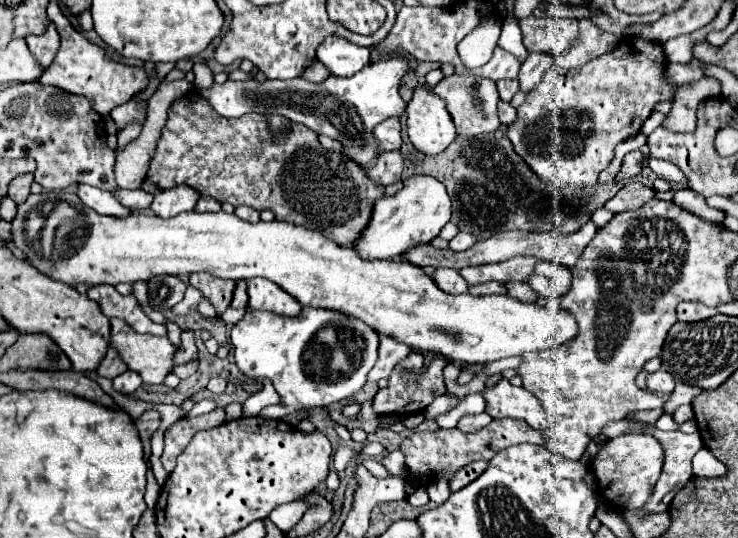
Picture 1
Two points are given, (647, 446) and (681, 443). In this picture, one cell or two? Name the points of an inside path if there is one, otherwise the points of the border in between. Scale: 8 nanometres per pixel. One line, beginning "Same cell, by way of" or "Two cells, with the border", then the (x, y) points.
Two cells, with the border (642, 509), (642, 506), (652, 496), (665, 458), (661, 441), (653, 433), (648, 432), (645, 429), (645, 425)

